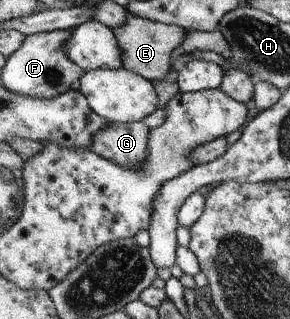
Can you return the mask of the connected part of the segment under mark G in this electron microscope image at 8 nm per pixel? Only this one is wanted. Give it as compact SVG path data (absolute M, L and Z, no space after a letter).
M143 122L109 124L91 139L89 150L119 167L139 169L147 155L147 136Z

